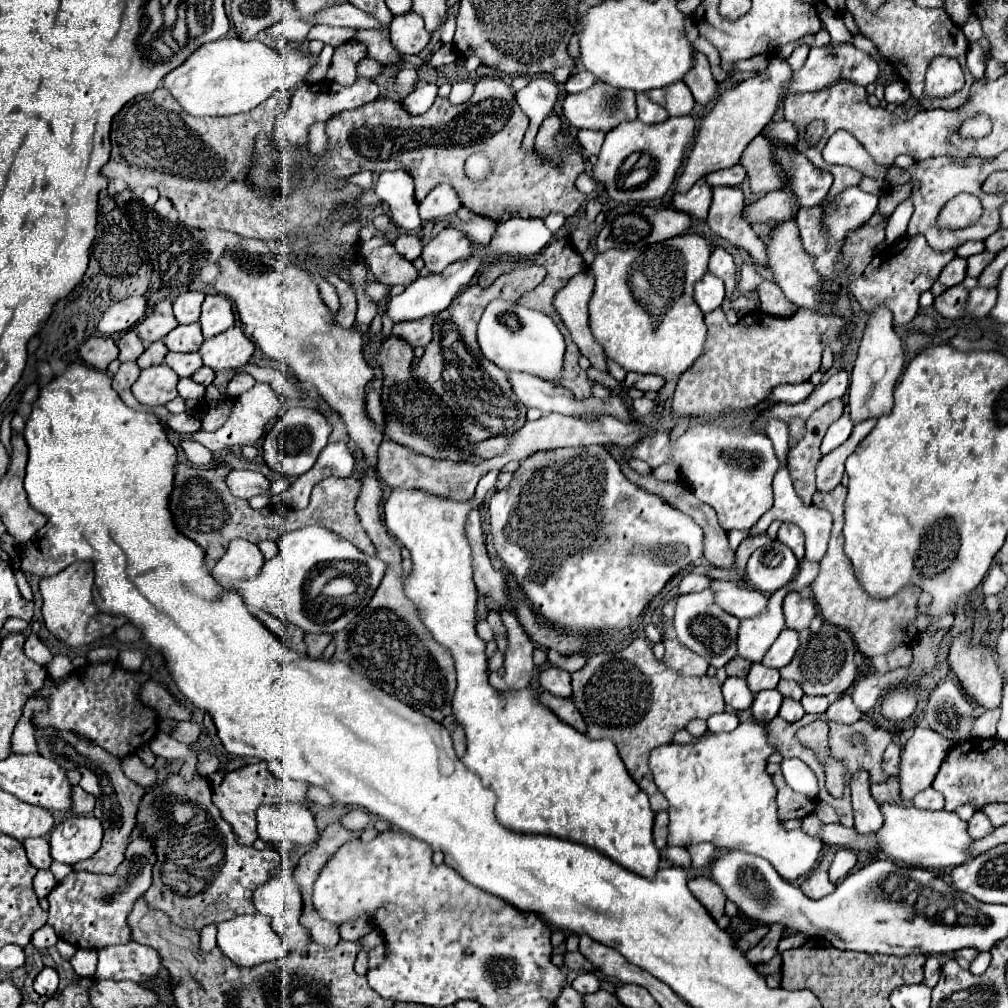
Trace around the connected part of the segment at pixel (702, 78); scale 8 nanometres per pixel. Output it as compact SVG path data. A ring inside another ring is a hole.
M697 52L693 54L693 66L691 70L685 74L683 82L689 86L689 90L693 92L693 98L695 102L699 104L707 104L709 100L715 98L717 94L717 82L715 78L711 76L711 68L709 68L709 62L705 58L705 54Z

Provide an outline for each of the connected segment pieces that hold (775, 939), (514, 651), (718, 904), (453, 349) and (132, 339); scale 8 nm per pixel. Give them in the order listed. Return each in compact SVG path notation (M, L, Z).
M773 924L771 930L767 932L767 936L757 946L753 946L753 950L749 950L745 954L747 962L753 966L759 962L769 962L777 954L777 944L781 940L781 934L783 934L783 928L779 924Z
M509 610L501 612L501 620L507 628L507 656L503 668L499 672L489 674L489 682L497 690L515 690L529 686L531 672L533 672L533 644L523 626L519 624L517 616Z
M693 878L693 880L689 880L689 890L707 908L707 912L713 916L713 920L719 924L719 928L729 926L729 916L725 914L727 898L725 898L723 890L719 888L719 884L715 884L711 878Z
M527 266L503 274L489 288L469 286L457 294L449 308L435 316L433 340L427 344L425 354L419 358L413 374L421 382L429 384L445 404L453 404L453 410L461 420L461 427L471 442L478 443L491 436L511 436L525 424L527 412L527 408L515 396L507 372L497 368L481 354L477 344L477 322L491 300L505 298L507 302L517 302L525 292L537 288L545 274L547 272L543 266Z
M127 330L117 338L117 346L119 346L119 360L121 362L129 362L129 360L137 360L141 356L141 352L145 350L141 338L137 336L135 330Z

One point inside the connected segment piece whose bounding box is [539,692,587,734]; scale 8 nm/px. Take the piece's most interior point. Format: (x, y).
(563, 707)

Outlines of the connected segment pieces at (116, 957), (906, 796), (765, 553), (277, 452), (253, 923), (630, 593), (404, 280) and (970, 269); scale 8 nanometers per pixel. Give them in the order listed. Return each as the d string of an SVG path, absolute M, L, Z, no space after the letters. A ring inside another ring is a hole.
M135 942L107 946L99 950L97 976L111 980L145 982L161 970L161 962L153 948L145 948Z
M917 726L913 736L901 750L899 782L903 802L911 802L913 796L931 786L943 756L949 752L951 742L927 726Z
M773 540L751 554L747 562L747 580L761 592L775 592L795 578L797 566L795 554L779 540Z
M289 408L277 420L277 424L267 432L267 436L263 440L265 464L271 470L279 472L281 476L297 478L315 464L319 452L327 444L329 434L331 434L331 424L325 420L325 416L321 412L311 410L311 408Z
M261 914L251 916L235 916L231 920L225 920L217 924L217 946L223 950L223 954L237 966L257 966L263 962L275 962L287 956L285 946L281 944L281 938L273 932L269 918Z
M579 446L579 448L555 448L547 452L537 452L521 462L517 472L513 474L513 480L509 482L509 488L499 490L489 500L489 514L491 514L491 534L495 538L495 550L501 556L505 568L513 574L515 582L519 584L521 592L529 598L533 610L543 616L547 622L575 632L575 634L593 634L599 638L601 634L613 636L617 630L633 626L633 622L639 618L643 608L651 602L651 598L665 586L665 582L677 574L679 570L687 568L691 562L703 556L703 528L683 514L677 508L671 508L667 502L663 502L659 496L635 486L629 482L619 464L613 460L613 456L607 452L605 446Z
M385 244L373 250L365 258L365 262L371 274L375 276L375 280L387 286L395 286L395 284L409 286L419 276L419 272L413 268L409 260L405 260L403 256L397 256L397 250L393 248L393 244Z
M981 252L981 254L977 254L977 256L971 256L967 262L969 262L969 266L967 266L967 276L973 276L973 278L979 278L979 274L983 272L983 268L991 262L995 258L995 254L993 252Z

